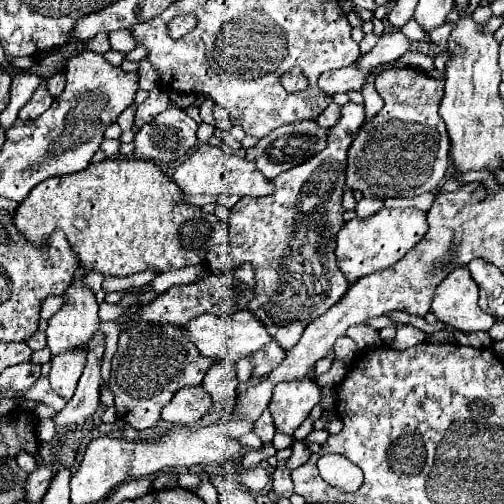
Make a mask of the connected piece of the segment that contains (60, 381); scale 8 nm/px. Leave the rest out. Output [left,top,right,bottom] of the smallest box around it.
[50,349,88,399]

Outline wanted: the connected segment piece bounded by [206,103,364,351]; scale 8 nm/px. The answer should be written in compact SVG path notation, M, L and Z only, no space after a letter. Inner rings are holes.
M346 103L342 107L342 117L336 127L330 129L328 135L328 147L320 151L320 155L314 155L306 163L292 167L290 171L284 171L274 179L276 191L268 197L242 197L232 209L230 209L230 241L224 245L218 245L212 249L206 257L210 273L224 273L234 271L242 263L250 263L254 267L256 275L256 291L254 301L248 303L248 311L252 311L266 327L270 337L284 349L294 347L304 333L304 327L312 321L324 315L328 307L332 307L346 291L348 281L344 279L342 271L336 265L336 233L344 225L344 207L342 207L342 193L344 193L344 181L346 181L346 155L348 147L352 145L352 139L356 137L356 131L364 123L364 105ZM314 259L324 261L326 273L314 273Z

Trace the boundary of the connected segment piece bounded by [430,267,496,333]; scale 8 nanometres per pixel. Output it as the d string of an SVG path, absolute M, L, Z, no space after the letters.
M466 267L452 271L438 287L430 311L446 325L464 333L488 331L496 319L478 305L478 285Z

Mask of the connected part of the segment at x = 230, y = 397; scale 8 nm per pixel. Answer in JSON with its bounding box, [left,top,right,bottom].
[188,361,238,429]

